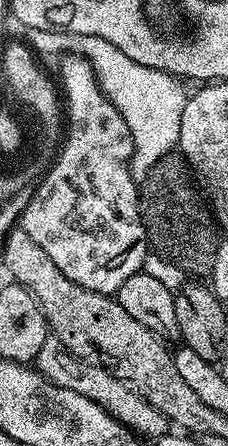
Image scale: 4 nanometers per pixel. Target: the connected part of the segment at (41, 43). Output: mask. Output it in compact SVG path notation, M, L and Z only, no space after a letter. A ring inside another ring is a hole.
M23 26L21 31L21 40L39 56L52 57L58 54L58 56L66 54L86 57L88 62L91 63L92 70L95 71L99 85L110 101L118 108L119 114L125 117L127 121L132 117L136 117L136 125L140 125L136 129L140 129L142 137L136 139L138 141L140 159L136 159L136 172L132 174L132 177L138 185L142 183L148 185L148 177L152 177L152 173L156 173L154 171L154 163L158 159L156 136L154 136L154 129L150 129L152 123L154 123L154 117L152 115L156 113L156 99L154 99L156 95L152 95L152 85L154 85L152 81L156 81L156 75L154 75L155 69L136 63L124 51L120 51L114 43L110 43L106 39L101 39L98 36L78 35L77 32L70 32L68 30L30 28L28 26ZM144 155L156 157L156 159L142 159ZM148 165L150 165L150 171L148 171Z

